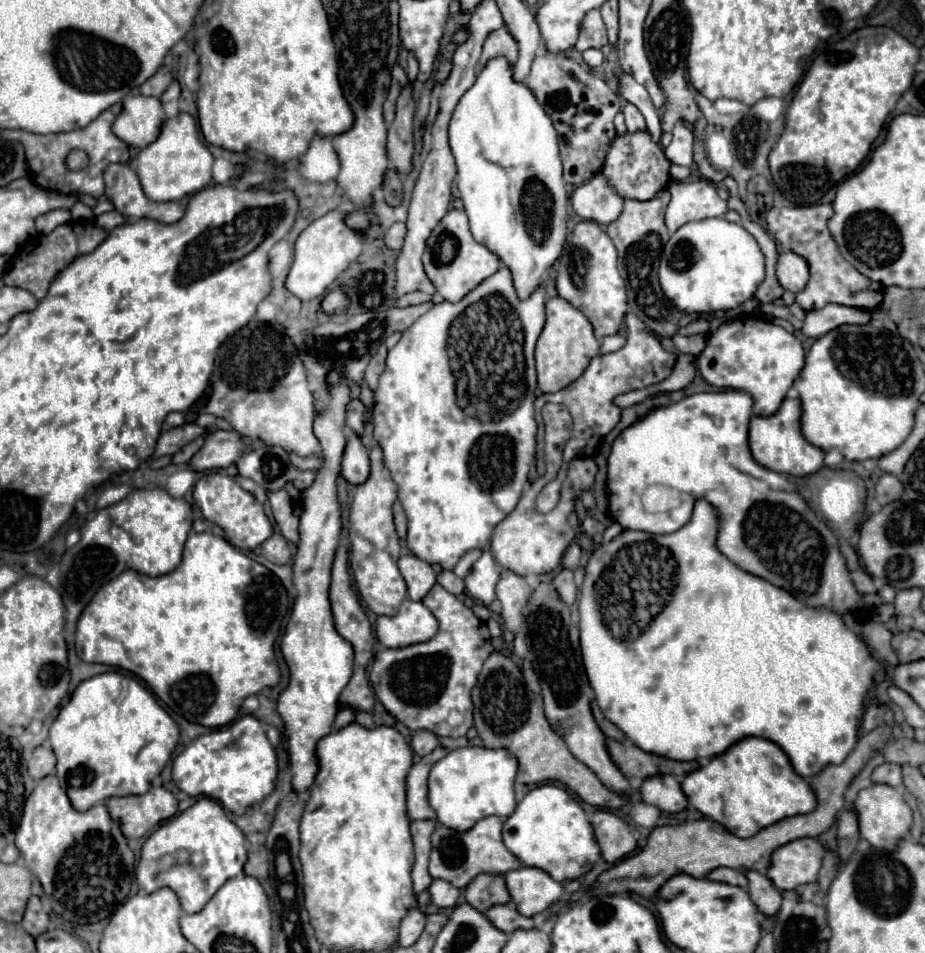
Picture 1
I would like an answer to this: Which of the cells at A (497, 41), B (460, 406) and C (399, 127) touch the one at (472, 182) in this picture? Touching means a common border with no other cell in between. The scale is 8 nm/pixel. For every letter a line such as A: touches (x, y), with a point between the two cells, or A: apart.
A: touches (494, 58)
B: touches (514, 286)
C: apart

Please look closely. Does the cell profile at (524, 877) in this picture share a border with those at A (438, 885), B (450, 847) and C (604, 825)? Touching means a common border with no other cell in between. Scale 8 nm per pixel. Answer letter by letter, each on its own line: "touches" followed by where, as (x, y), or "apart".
A: apart
B: touches (513, 869)
C: apart

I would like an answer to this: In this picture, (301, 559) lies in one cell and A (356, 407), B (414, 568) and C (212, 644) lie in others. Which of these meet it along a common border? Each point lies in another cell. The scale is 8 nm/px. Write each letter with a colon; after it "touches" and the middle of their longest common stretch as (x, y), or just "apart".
A: touches (346, 411)
B: apart
C: touches (284, 621)

